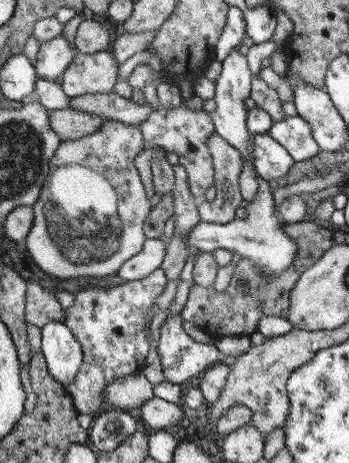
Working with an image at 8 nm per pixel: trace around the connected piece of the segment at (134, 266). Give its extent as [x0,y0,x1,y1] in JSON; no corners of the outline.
[118,239,166,281]

